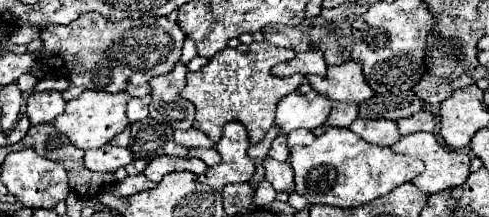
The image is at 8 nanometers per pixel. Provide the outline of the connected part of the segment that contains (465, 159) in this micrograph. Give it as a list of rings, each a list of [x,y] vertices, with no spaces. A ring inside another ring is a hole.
[[[412,133],[412,135],[406,135],[406,137],[402,137],[400,141],[396,141],[392,145],[392,151],[394,153],[404,153],[404,155],[414,155],[414,157],[418,157],[418,159],[422,159],[426,163],[426,171],[420,173],[416,179],[412,179],[412,183],[420,191],[424,191],[426,195],[440,193],[444,189],[452,189],[452,187],[464,185],[468,175],[470,175],[470,157],[468,157],[468,153],[452,151],[452,149],[442,147],[436,141],[434,133]]]

